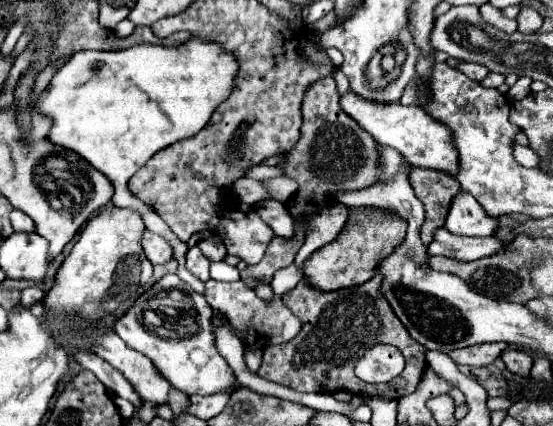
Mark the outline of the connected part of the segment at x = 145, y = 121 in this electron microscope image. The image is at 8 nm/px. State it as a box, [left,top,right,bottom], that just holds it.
[38,37,240,209]

